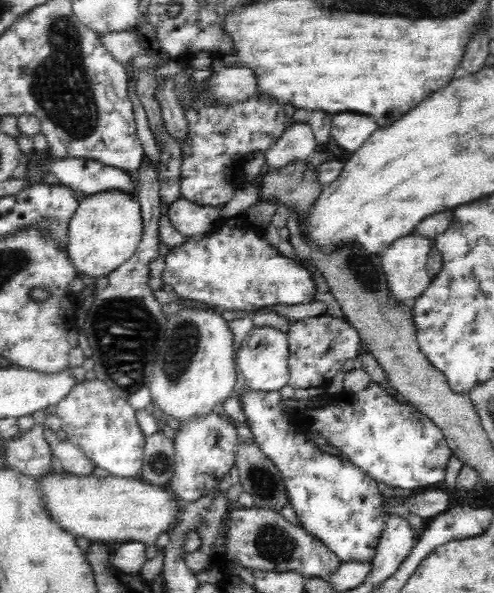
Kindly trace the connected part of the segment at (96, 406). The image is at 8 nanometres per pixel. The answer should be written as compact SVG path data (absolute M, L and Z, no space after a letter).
M85 379L71 387L67 397L57 402L56 414L67 440L78 445L94 467L117 477L139 476L146 439L136 420L136 410L127 400L117 397L104 381Z

